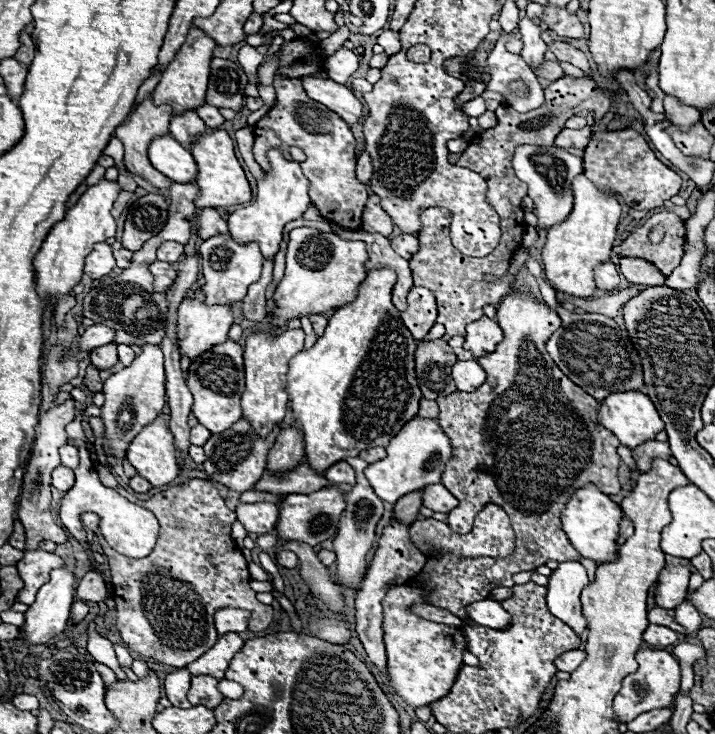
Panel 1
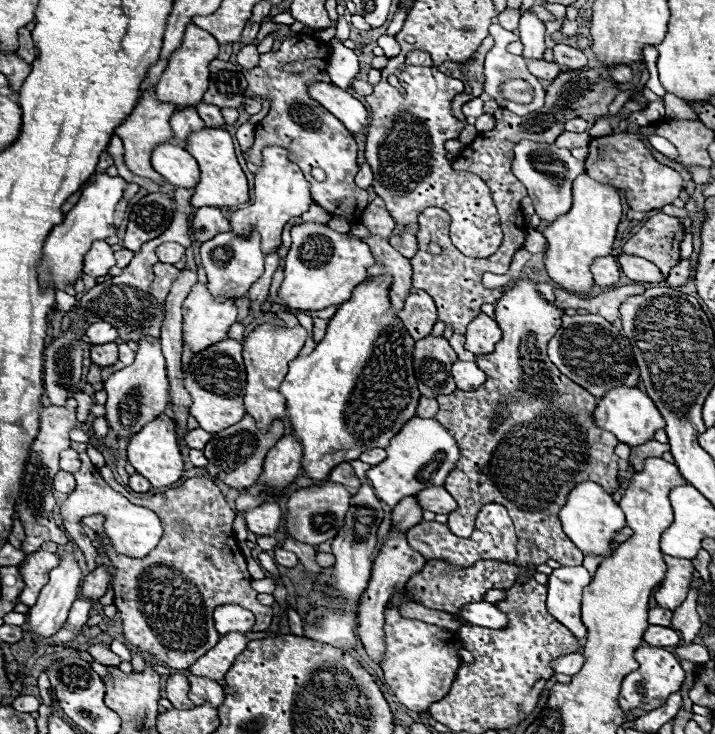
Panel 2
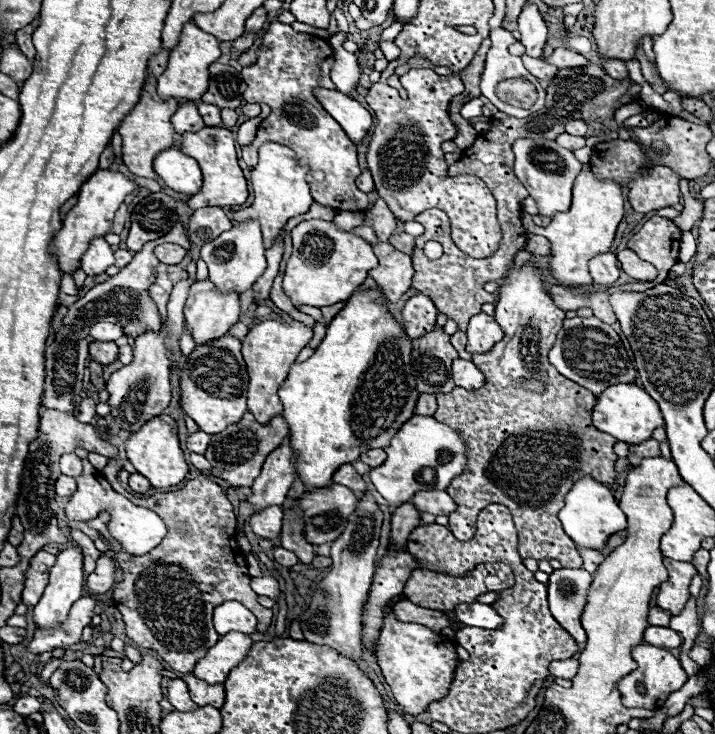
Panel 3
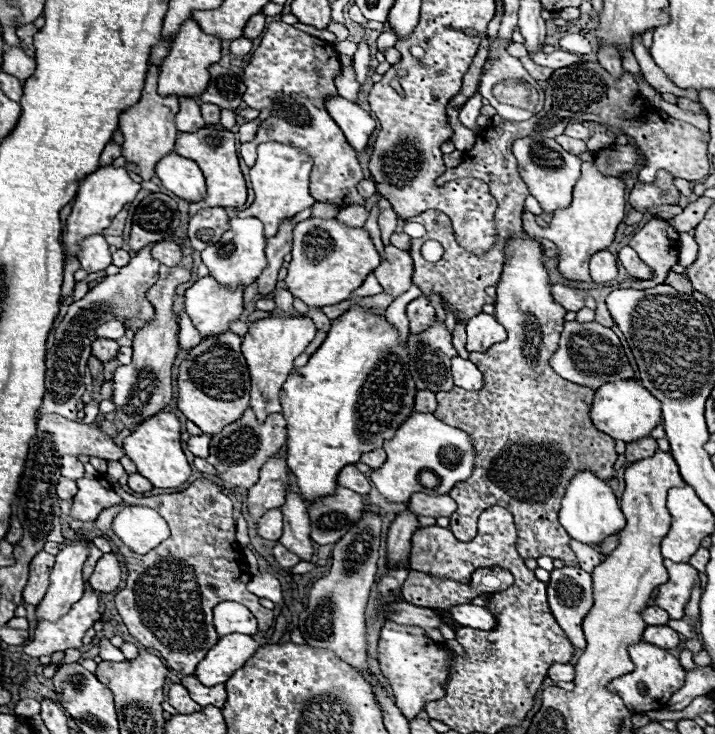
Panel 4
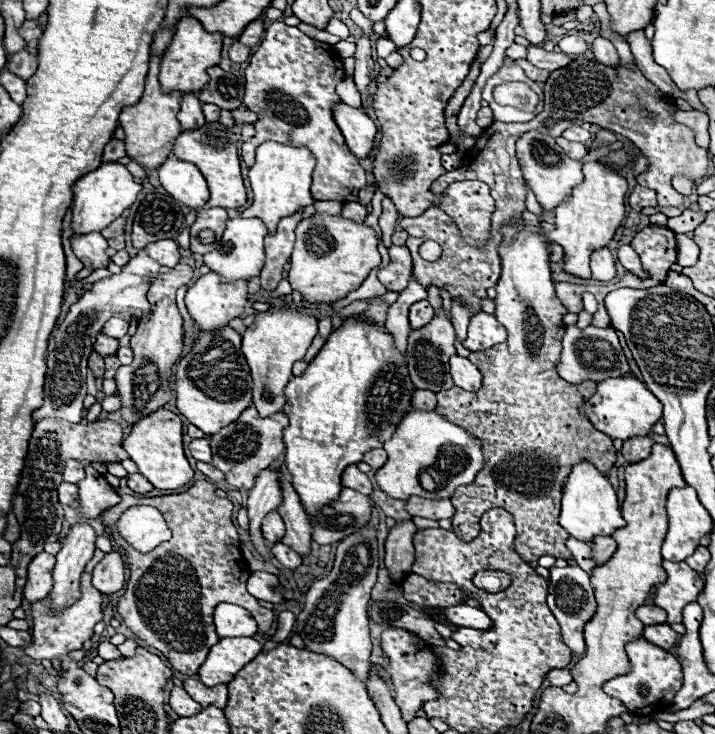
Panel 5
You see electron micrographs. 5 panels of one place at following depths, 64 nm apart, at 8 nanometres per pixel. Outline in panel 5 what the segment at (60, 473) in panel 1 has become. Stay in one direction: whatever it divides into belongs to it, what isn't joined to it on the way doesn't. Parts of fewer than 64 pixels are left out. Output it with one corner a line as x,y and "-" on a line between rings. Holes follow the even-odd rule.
62,482
62,484
60,484
60,488
58,488
58,496
60,496
60,502
62,502
62,504
76,506
78,486
76,486
76,484
68,484
68,482

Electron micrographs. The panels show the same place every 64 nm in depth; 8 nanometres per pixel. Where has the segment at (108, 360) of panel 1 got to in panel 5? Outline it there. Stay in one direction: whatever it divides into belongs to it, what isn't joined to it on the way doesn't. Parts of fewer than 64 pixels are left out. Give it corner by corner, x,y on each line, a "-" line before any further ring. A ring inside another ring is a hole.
100,334
100,336
96,338
96,342
94,342
94,350
96,350
100,356
104,356
104,358
116,354
116,348
118,348
118,340
108,338
108,336
104,336
104,334

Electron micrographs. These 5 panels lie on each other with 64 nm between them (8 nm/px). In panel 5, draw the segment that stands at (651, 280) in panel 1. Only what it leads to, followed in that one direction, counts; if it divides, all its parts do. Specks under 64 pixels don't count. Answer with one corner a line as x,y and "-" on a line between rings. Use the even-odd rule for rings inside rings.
624,244
624,246
618,248
618,260
622,262
622,266
624,266
628,272
632,272
632,274
636,274
636,276
646,276
644,268
642,268
642,264
640,264
640,258
638,258
638,254
630,248
630,244

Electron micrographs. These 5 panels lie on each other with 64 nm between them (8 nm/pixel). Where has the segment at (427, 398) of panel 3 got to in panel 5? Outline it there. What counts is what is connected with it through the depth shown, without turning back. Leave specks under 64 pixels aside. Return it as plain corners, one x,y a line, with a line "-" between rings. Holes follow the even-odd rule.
416,390
412,396
414,410
434,410
436,408
436,394
430,390

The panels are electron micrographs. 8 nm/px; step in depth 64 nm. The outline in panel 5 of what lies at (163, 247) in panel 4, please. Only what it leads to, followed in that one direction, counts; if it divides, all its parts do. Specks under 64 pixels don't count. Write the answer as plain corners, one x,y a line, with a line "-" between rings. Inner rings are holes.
158,240
154,244
148,244
144,248
150,258
160,262
162,266
174,268
180,262
180,252
178,252
178,242
174,240

